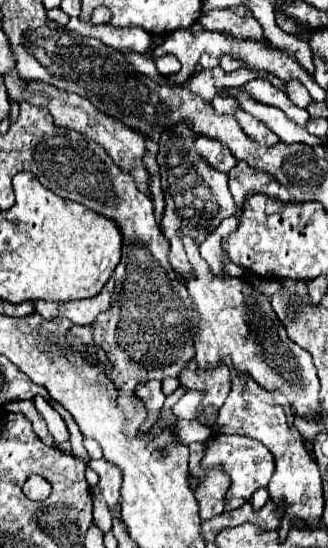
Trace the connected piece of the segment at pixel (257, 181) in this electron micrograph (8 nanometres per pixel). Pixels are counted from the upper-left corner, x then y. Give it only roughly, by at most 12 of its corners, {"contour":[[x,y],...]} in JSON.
{"contour":[[239,161],[229,171],[229,189],[241,207],[251,193],[291,195],[269,173]]}

